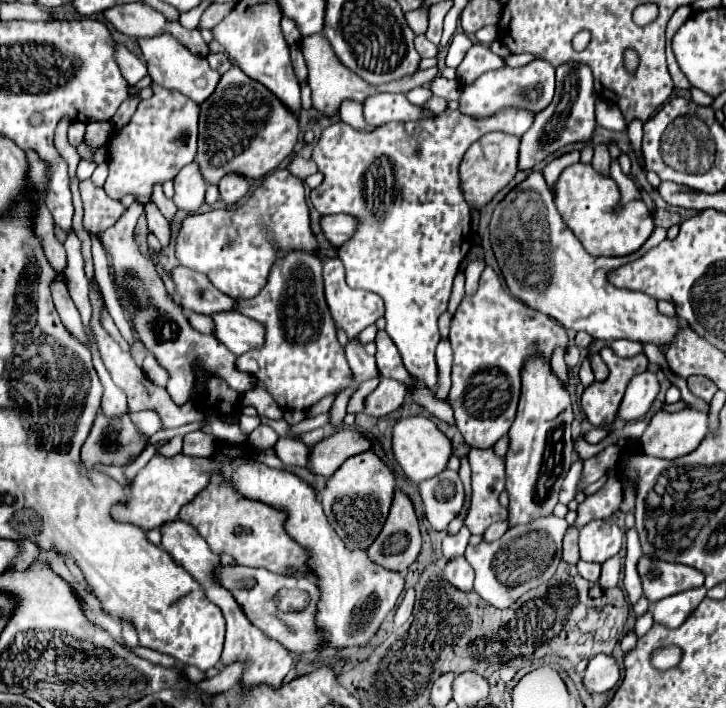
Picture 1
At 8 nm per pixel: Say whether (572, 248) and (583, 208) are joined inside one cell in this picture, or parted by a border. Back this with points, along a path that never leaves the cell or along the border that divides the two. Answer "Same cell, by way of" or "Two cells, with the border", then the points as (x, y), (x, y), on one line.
Two cells, with the border (553, 192), (555, 206), (563, 222), (575, 233), (575, 236), (581, 241), (587, 252), (593, 256), (611, 256)

